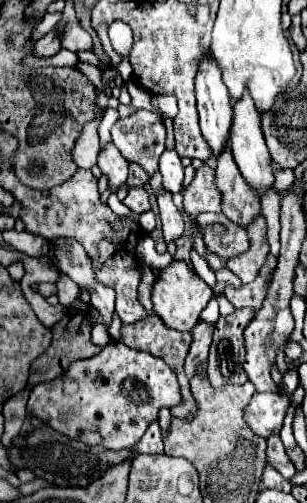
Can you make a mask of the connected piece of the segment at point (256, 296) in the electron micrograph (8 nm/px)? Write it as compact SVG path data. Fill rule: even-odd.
M270 253L268 255L268 261L266 265L260 269L260 275L256 277L256 281L248 283L248 285L242 285L240 289L234 289L230 285L226 285L226 297L228 301L236 307L236 309L254 309L258 311L264 297L266 297L266 291L268 291L268 285L272 283L272 273L274 273L274 267L276 267L276 257Z

